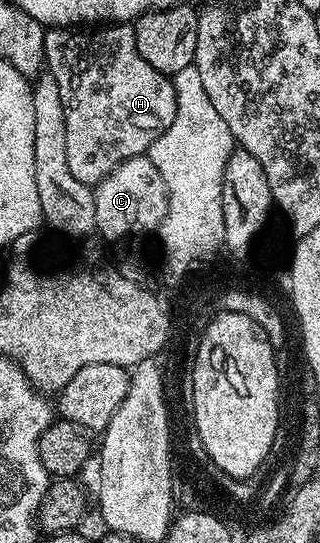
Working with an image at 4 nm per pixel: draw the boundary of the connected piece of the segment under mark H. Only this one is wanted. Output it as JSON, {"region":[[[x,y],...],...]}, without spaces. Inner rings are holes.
{"region":[[[107,23],[102,27],[51,27],[43,35],[46,72],[57,81],[65,113],[65,144],[69,170],[81,183],[94,187],[119,164],[141,156],[173,123],[177,111],[172,78],[153,71],[137,52],[135,30],[127,23]]]}

